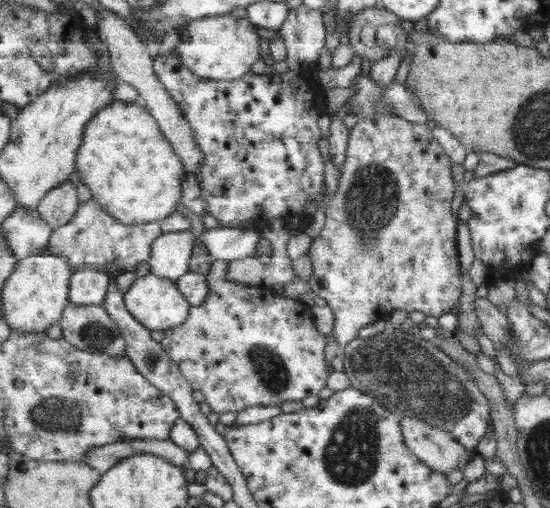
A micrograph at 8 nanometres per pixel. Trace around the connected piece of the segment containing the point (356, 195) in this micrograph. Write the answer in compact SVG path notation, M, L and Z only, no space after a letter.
M379 114L377 118L358 120L350 130L347 164L340 173L335 196L329 200L326 208L325 225L320 235L313 240L308 254L312 261L312 275L308 283L312 290L332 307L336 318L333 335L340 347L345 348L347 344L356 340L361 328L365 328L372 322L386 320L395 310L405 310L407 313L417 310L425 316L438 317L449 312L453 306L459 307L460 298L464 292L464 279L459 265L459 252L457 252L457 224L460 220L453 216L453 208L451 208L455 192L457 192L457 182L455 182L451 168L453 168L451 158L445 154L443 146L433 138L433 132L427 128L426 124L416 124L402 117L391 118L391 116Z

